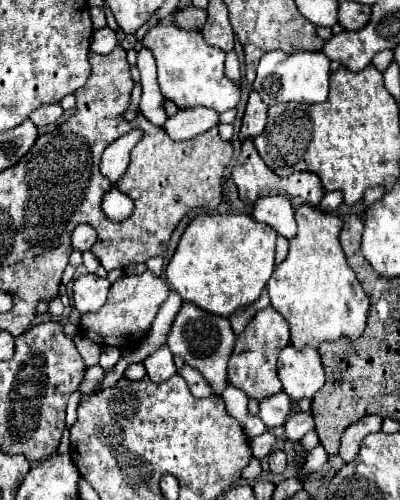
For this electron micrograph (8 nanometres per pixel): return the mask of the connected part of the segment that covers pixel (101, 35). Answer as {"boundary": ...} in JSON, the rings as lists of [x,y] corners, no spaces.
{"boundary":[[[104,27],[104,29],[96,29],[96,31],[94,31],[90,49],[96,51],[96,53],[110,53],[116,45],[118,45],[118,41],[116,41],[116,31],[110,29],[110,27]]]}

